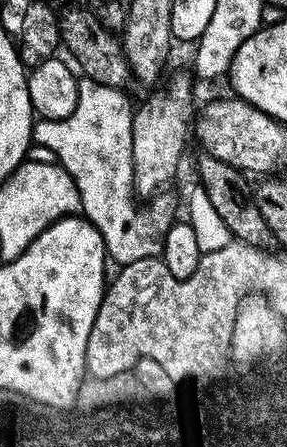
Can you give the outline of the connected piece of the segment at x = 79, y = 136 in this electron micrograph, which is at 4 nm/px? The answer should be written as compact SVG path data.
M79 78L76 109L63 119L39 118L32 136L37 146L52 149L58 163L71 175L79 191L81 214L100 233L107 256L118 265L161 256L162 239L176 219L170 199L154 197L142 208L134 204L132 125L135 108L130 107L126 93L112 85L100 85L100 81Z

